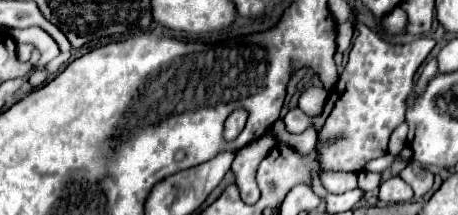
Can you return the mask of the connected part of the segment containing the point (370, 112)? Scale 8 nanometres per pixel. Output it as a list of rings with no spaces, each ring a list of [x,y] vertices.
[[[353,24],[359,32],[349,52],[349,62],[343,76],[337,80],[335,92],[327,98],[323,112],[319,116],[307,116],[299,108],[293,108],[283,118],[287,130],[295,134],[315,128],[321,170],[359,172],[369,160],[387,154],[389,136],[405,120],[407,96],[413,92],[413,76],[435,46],[435,40],[431,38],[395,46],[381,40],[365,24]]]

